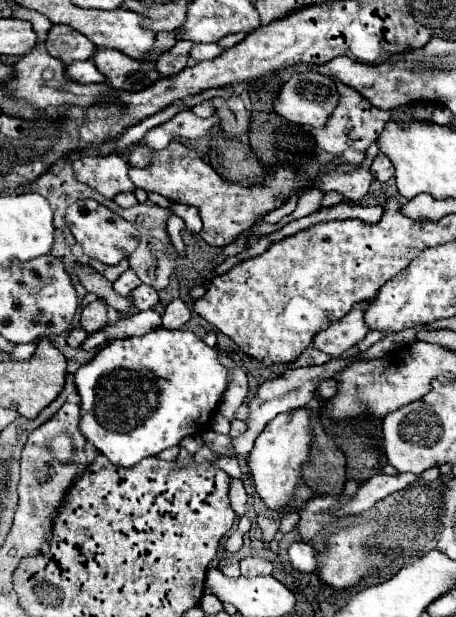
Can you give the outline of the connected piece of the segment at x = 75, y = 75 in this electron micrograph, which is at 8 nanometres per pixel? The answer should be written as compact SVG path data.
M91 60L85 62L73 62L67 66L67 76L79 84L101 84L105 82L105 76L97 70L97 66Z

